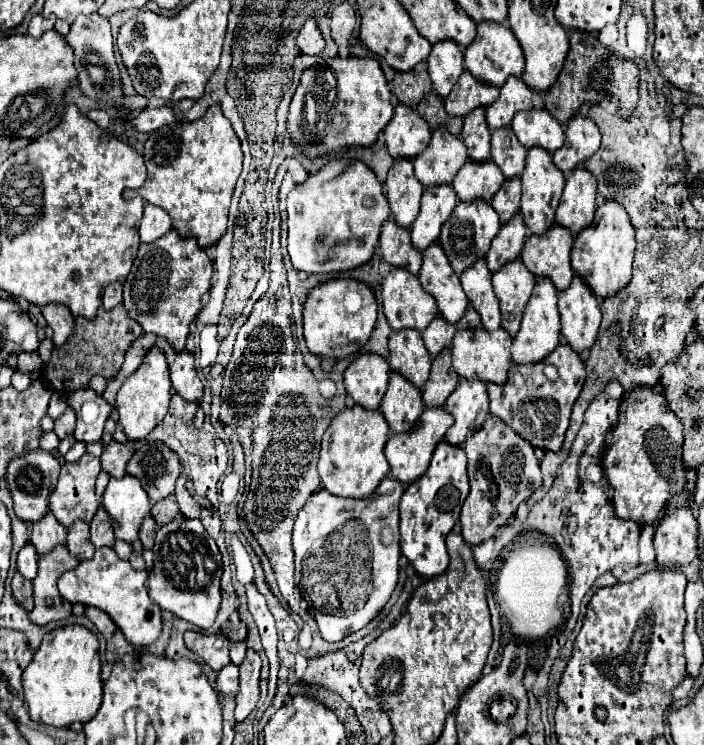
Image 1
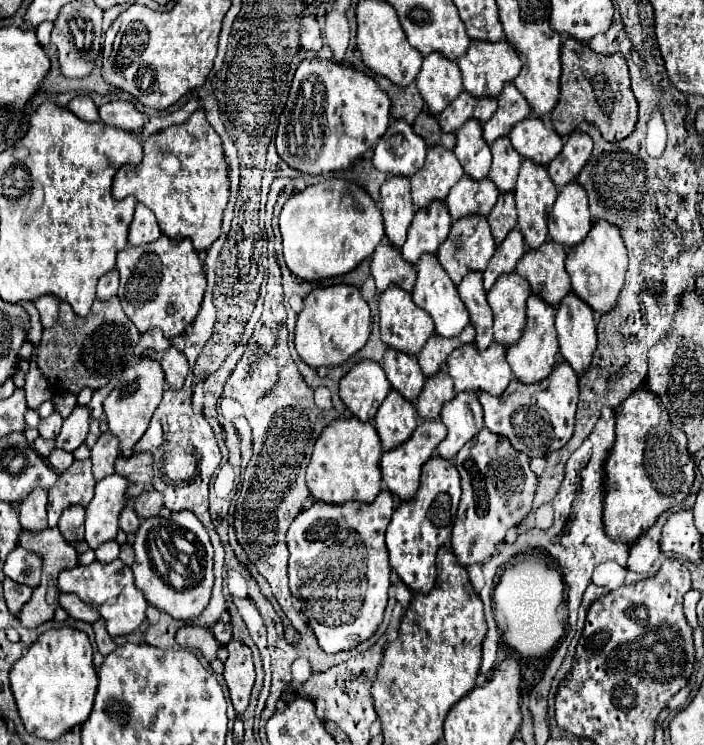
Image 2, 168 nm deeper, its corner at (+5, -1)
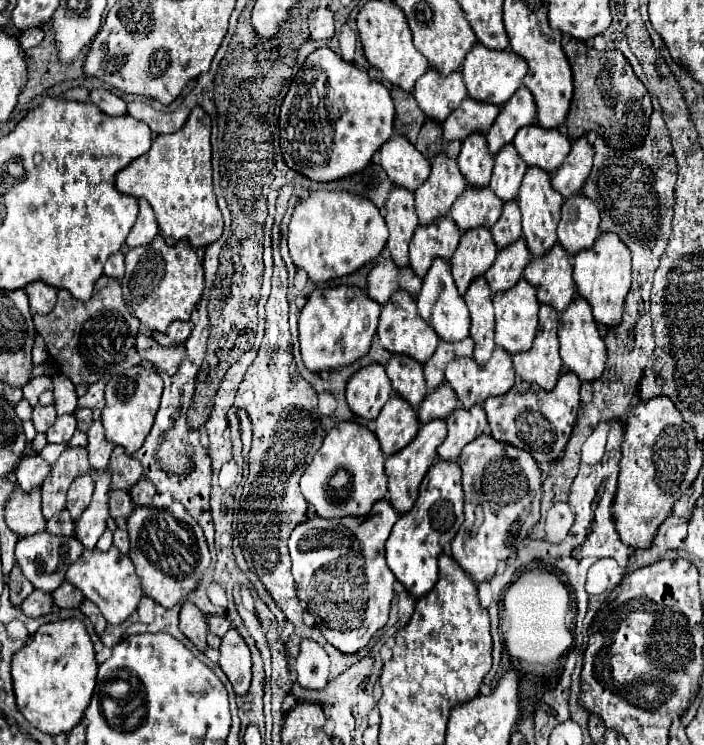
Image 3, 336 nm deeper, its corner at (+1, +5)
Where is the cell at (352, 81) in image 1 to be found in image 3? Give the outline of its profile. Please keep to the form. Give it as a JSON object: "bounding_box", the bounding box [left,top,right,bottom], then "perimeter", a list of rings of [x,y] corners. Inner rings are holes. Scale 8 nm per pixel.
{"bounding_box":[279,48,393,182],"perimeter":[[[317,48],[307,56],[281,104],[279,128],[283,158],[291,170],[317,182],[351,176],[361,172],[371,156],[391,138],[393,114],[393,100],[387,86],[373,80],[367,70],[345,62],[331,48]]]}

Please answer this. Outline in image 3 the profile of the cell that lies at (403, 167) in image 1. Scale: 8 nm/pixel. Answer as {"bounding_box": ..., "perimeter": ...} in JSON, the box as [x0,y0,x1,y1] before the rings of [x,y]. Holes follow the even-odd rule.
{"bounding_box":[385,186,417,266],"perimeter":[[[393,186],[385,202],[385,222],[389,228],[387,248],[397,266],[409,264],[409,242],[417,222],[413,194],[403,186]]]}

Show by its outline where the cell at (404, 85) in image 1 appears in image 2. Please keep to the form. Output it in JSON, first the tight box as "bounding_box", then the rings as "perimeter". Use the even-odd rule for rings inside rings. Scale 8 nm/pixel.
{"bounding_box":[387,84,425,124],"perimeter":[[[391,84],[387,88],[387,94],[391,98],[391,116],[395,120],[405,120],[407,124],[413,124],[421,110],[425,110],[425,102],[419,96],[419,90],[415,84],[407,88],[399,88]]]}

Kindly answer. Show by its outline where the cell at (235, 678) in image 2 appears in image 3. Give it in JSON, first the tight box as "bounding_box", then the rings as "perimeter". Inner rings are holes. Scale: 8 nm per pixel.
{"bounding_box":[219,630,251,696],"perimeter":[[[229,630],[221,638],[219,666],[227,674],[237,696],[245,696],[251,684],[251,652],[237,630]]]}

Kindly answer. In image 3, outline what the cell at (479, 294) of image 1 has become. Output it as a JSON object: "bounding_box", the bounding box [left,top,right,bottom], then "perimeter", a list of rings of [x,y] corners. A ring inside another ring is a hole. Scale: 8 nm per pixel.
{"bounding_box":[465,276,495,364],"perimeter":[[[483,276],[475,278],[465,292],[465,302],[471,312],[471,338],[475,340],[473,358],[477,364],[485,364],[495,348],[493,330],[495,330],[495,316],[491,304],[491,288]]]}

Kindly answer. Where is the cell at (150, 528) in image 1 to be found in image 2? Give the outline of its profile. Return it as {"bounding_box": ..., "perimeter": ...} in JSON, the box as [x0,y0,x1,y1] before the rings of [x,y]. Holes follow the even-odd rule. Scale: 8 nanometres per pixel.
{"bounding_box":[119,504,139,532],"perimeter":[[[125,504],[123,506],[123,510],[121,510],[121,516],[119,516],[119,528],[123,530],[123,532],[135,532],[139,526],[139,518],[137,518],[137,514],[135,514],[135,510],[129,506],[129,504]]]}

